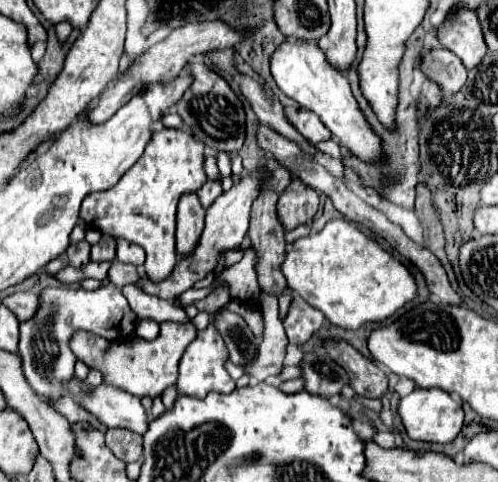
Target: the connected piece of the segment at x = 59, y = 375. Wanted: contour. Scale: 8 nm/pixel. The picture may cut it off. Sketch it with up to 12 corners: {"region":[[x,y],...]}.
{"region":[[115,284],[47,286],[19,354],[45,400],[67,394],[87,330],[129,338],[139,316]]}

